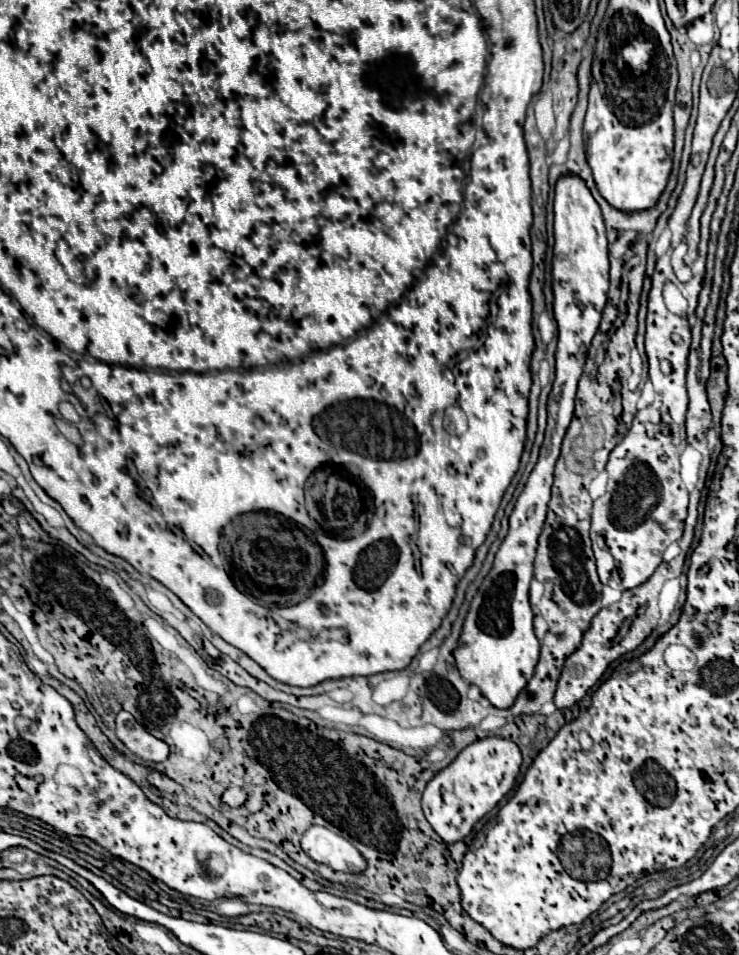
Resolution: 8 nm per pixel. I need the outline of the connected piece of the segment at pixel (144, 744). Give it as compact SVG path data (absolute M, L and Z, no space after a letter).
M128 711L118 713L116 735L132 753L136 753L146 761L164 761L169 756L168 745L156 739L154 735L150 735Z

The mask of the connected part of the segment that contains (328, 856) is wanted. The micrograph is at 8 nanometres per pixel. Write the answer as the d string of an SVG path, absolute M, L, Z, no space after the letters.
M310 827L304 833L300 845L316 863L326 863L336 871L358 873L366 869L366 861L360 857L358 849L354 849L344 837L332 833L326 827Z

